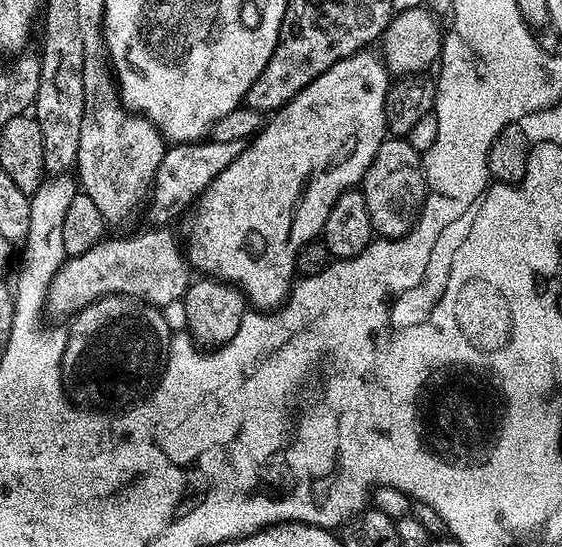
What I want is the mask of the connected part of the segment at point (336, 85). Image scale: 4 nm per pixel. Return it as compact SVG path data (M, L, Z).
M362 51L360 53L354 53L353 56L343 59L339 63L335 63L327 71L323 71L323 75L319 75L310 85L303 87L303 91L296 93L283 108L276 110L275 116L272 118L274 121L270 125L268 122L246 144L244 151L242 151L239 157L222 171L219 176L214 178L211 184L197 197L191 209L193 214L189 217L189 230L185 233L185 241L183 237L183 252L188 264L196 272L198 269L201 272L198 274L204 275L206 278L216 279L224 282L226 285L236 286L242 296L245 297L246 302L254 310L277 311L281 309L289 296L290 289L295 284L293 272L297 269L297 256L300 255L301 248L312 237L320 238L322 236L325 224L327 223L327 215L331 211L335 199L339 199L339 195L343 195L348 189L360 186L361 182L365 179L365 173L371 167L371 163L379 151L379 147L387 139L387 130L385 127L385 96L387 95L390 84L391 75L386 69L384 62L374 54L372 57L369 51Z

